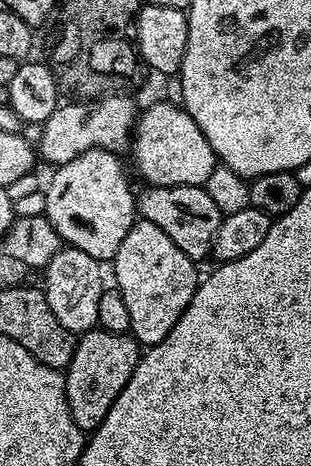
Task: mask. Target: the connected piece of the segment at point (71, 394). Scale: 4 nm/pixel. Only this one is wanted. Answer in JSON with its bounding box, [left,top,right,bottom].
[64,329,141,433]

